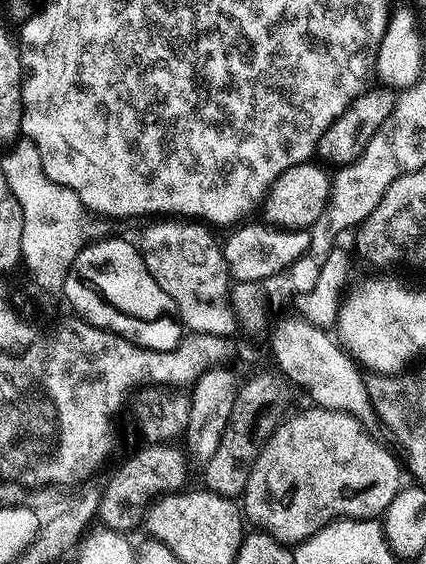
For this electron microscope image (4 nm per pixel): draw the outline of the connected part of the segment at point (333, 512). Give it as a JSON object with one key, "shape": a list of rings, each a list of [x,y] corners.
{"shape":[[[310,405],[307,411],[292,415],[279,424],[259,449],[246,490],[240,496],[245,518],[249,522],[251,519],[254,525],[282,543],[297,545],[335,519],[375,519],[383,516],[393,506],[395,497],[404,485],[404,471],[395,452],[366,432],[362,428],[363,420],[349,411],[333,411]]]}

